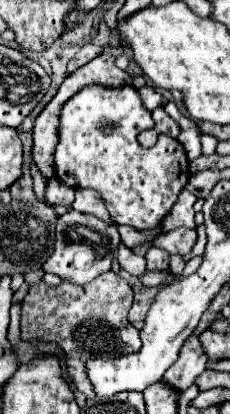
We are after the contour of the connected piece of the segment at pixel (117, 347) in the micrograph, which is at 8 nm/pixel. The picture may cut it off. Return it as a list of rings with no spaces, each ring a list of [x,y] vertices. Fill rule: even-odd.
[[[106,272],[86,286],[64,280],[60,286],[52,288],[38,282],[30,286],[30,292],[22,300],[22,338],[60,344],[68,356],[70,378],[86,398],[94,398],[94,388],[90,388],[90,380],[86,380],[86,360],[90,360],[90,356],[112,360],[132,352],[124,342],[124,338],[138,338],[138,330],[128,322],[132,302],[132,286],[114,272]]]

